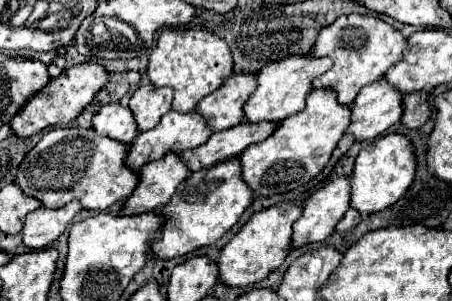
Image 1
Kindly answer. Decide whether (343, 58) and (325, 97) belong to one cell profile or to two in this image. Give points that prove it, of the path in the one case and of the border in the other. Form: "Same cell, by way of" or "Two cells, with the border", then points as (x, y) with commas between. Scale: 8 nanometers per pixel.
Two cells, with the border (313, 87), (333, 88), (337, 92), (337, 99), (342, 104), (351, 107)

